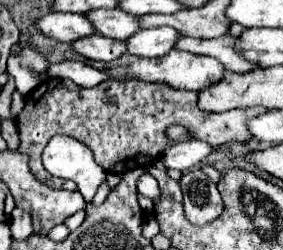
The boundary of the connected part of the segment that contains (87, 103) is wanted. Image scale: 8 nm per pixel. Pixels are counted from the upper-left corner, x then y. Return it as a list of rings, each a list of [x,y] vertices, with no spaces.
[[[44,79],[30,95],[26,95],[26,105],[18,115],[20,133],[20,153],[26,149],[30,157],[30,171],[36,179],[52,189],[74,191],[74,183],[68,179],[58,179],[48,175],[42,167],[42,151],[54,135],[68,135],[84,143],[94,153],[94,161],[108,173],[126,173],[134,167],[150,167],[162,157],[166,147],[176,145],[166,137],[170,125],[182,125],[188,133],[212,147],[234,141],[248,141],[252,135],[246,129],[246,121],[266,109],[230,109],[228,113],[206,113],[198,107],[196,91],[170,89],[158,83],[138,83],[138,81],[104,81],[96,87],[84,89],[70,79]]]

